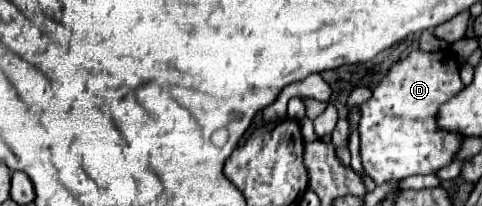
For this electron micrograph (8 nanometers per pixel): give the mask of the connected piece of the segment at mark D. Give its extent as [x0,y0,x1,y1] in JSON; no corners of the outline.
[360,51,466,185]

